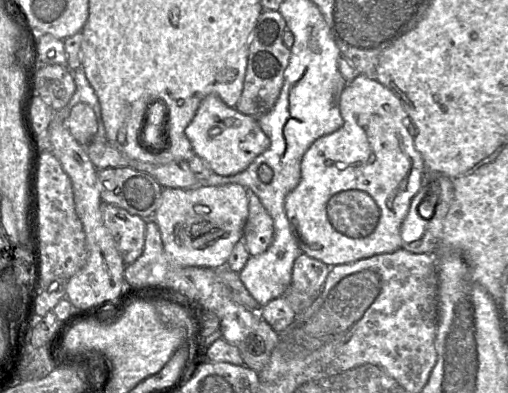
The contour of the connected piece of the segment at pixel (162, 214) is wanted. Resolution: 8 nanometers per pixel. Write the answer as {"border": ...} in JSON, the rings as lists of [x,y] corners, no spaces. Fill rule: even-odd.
{"border":[[[235,183],[219,186],[198,185],[190,189],[163,188],[152,218],[160,231],[167,256],[181,266],[226,266],[237,242],[242,240],[249,213],[245,187]]]}

